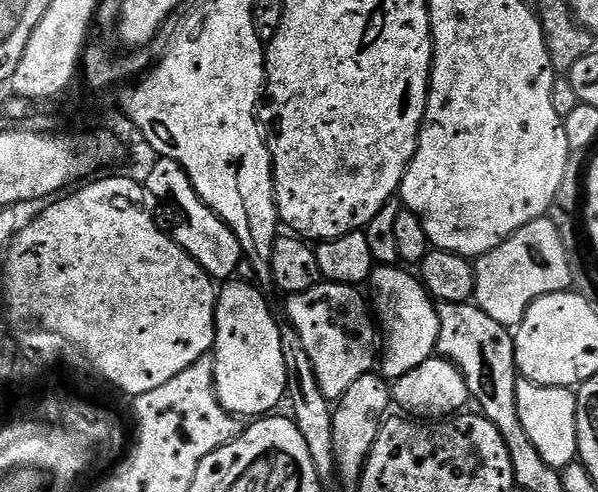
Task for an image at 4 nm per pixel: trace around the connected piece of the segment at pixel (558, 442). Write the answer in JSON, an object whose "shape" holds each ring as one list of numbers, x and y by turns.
{"shape":[[524,378,517,381,519,422,527,430,527,438,535,442,535,450,543,454,543,462,558,470,578,459,577,455,577,393,567,388,552,388]]}

